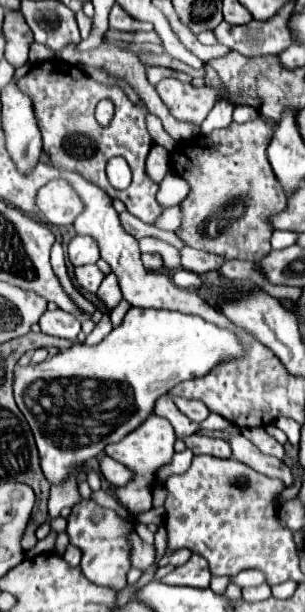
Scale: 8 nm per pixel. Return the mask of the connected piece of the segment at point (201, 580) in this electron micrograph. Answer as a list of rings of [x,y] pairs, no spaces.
[[[193,554],[183,566],[175,568],[171,574],[163,578],[165,584],[179,584],[179,586],[195,586],[207,588],[209,586],[209,566],[207,560],[199,554]]]

